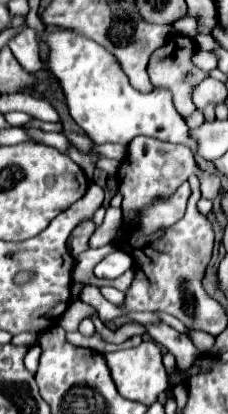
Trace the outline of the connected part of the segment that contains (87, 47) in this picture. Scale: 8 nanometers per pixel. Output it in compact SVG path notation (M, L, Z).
M45 32L43 38L51 48L47 70L59 78L71 118L95 144L129 144L135 136L151 136L157 140L183 144L197 152L193 138L189 138L189 126L177 114L173 94L169 94L169 90L153 88L149 94L141 94L131 86L129 78L125 78L121 64L113 58L113 54L77 32Z

